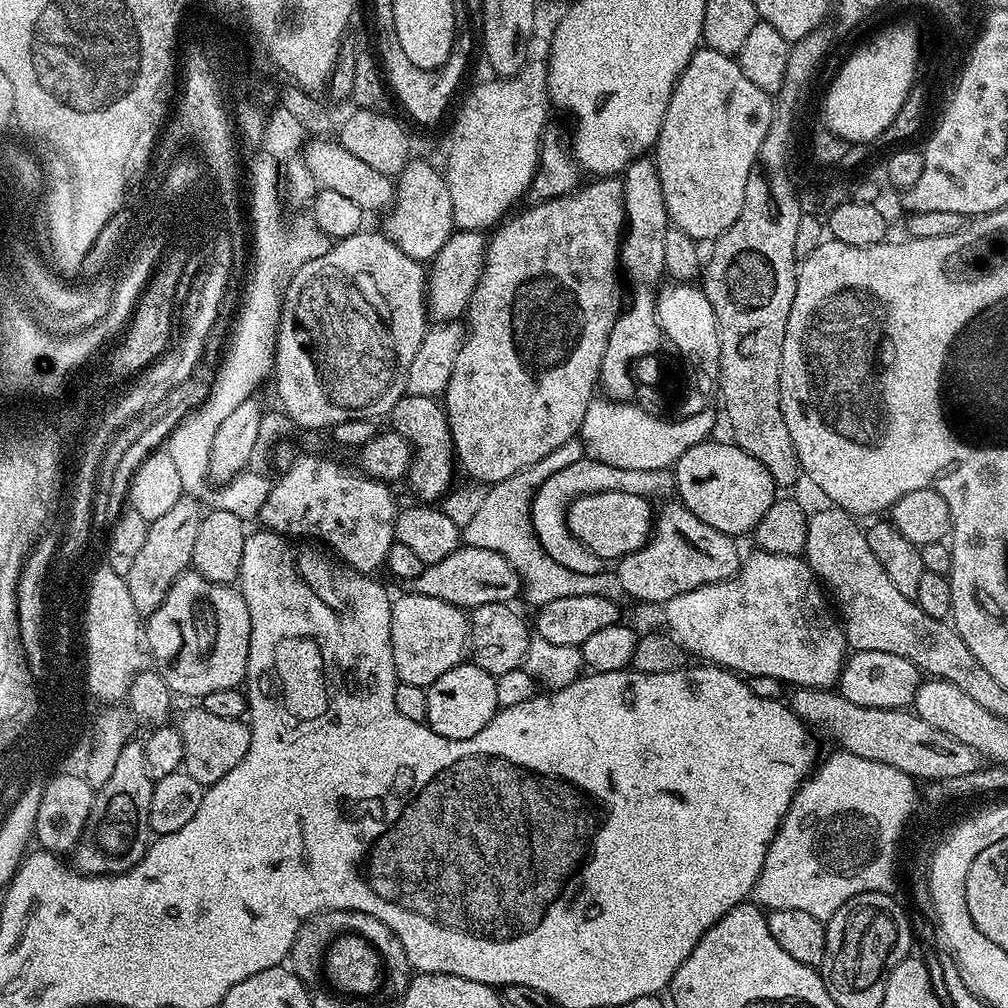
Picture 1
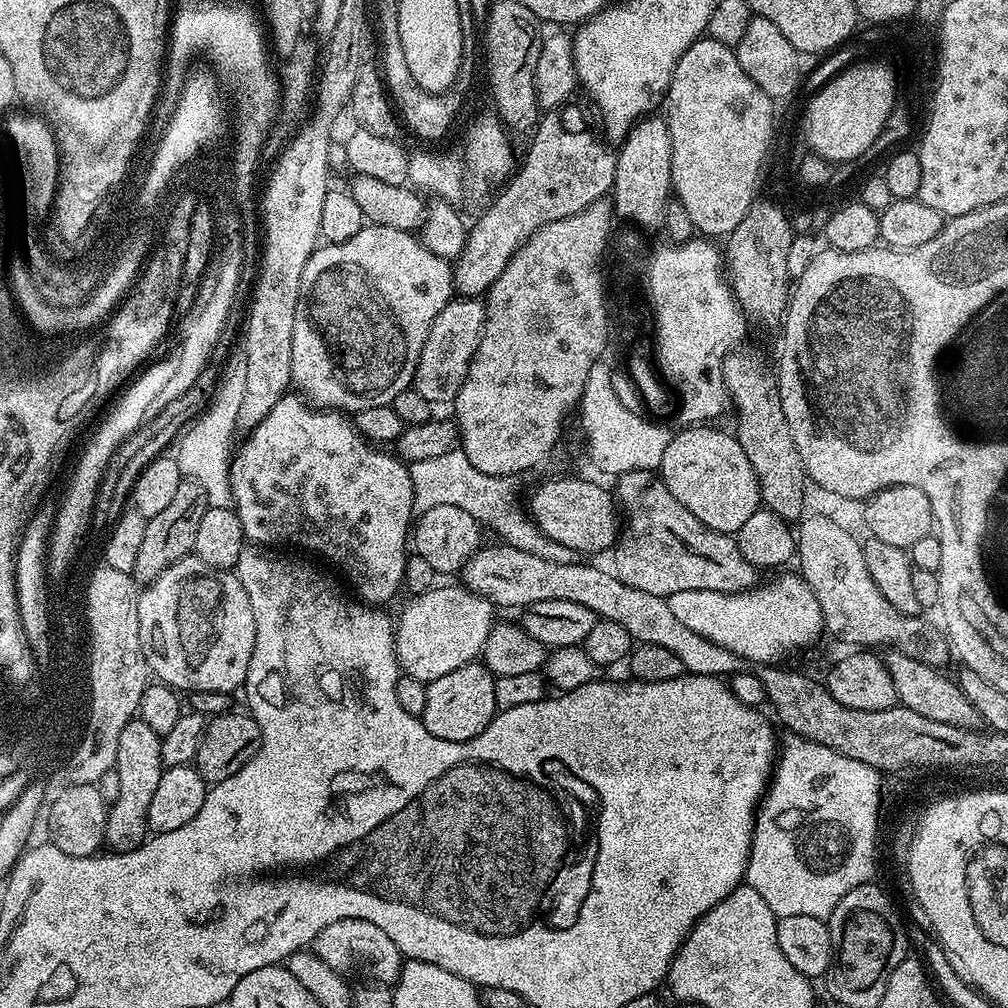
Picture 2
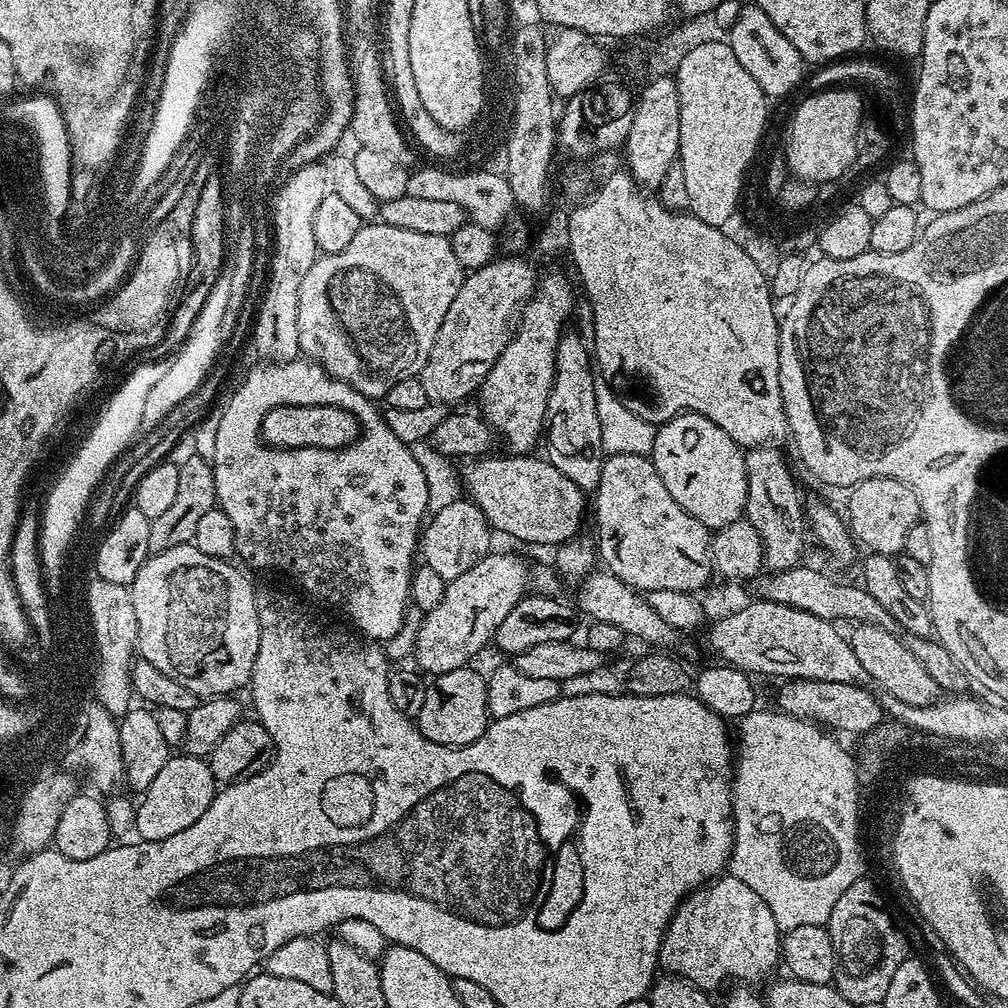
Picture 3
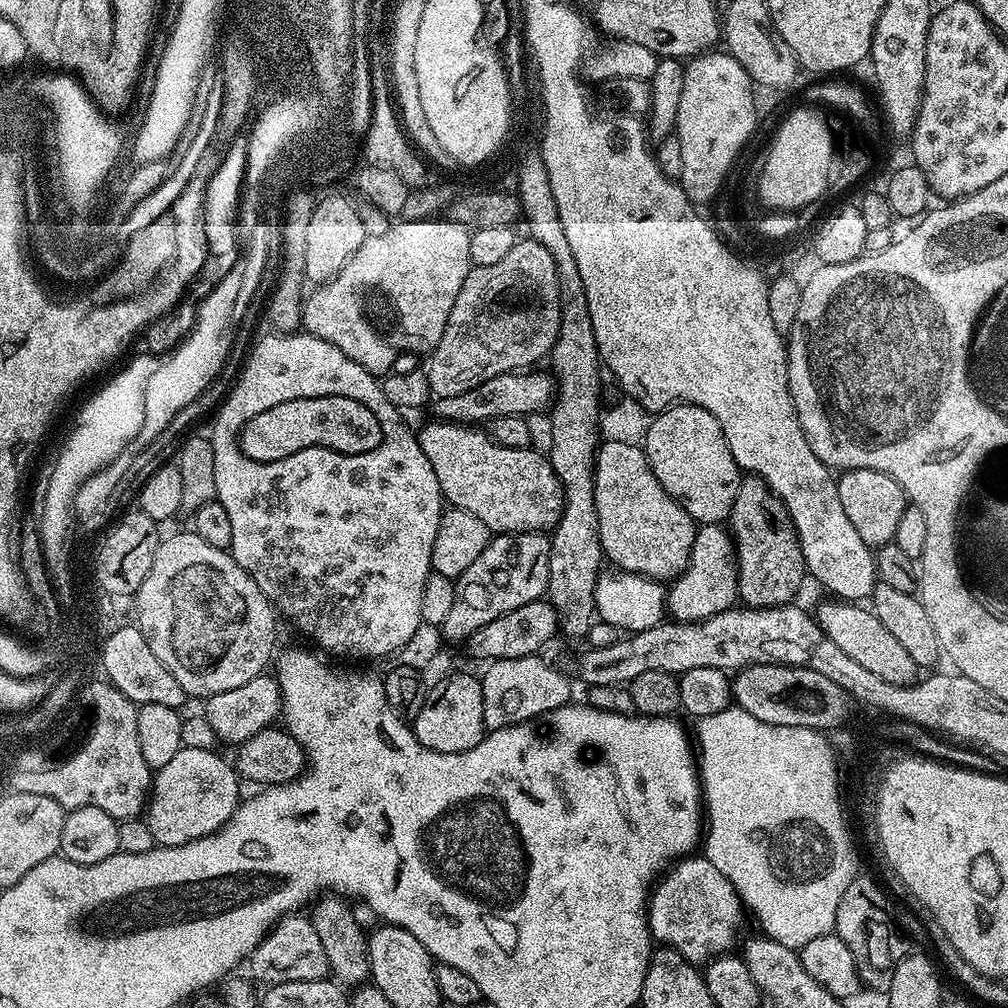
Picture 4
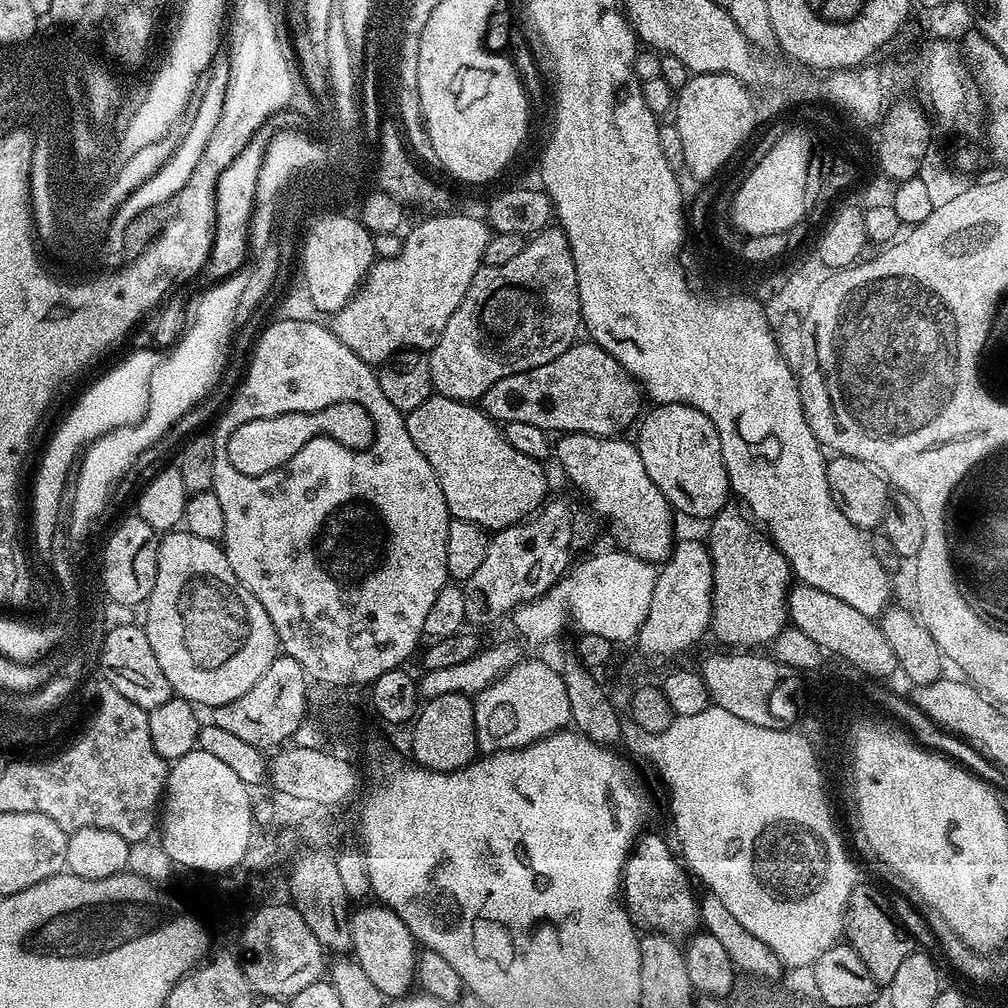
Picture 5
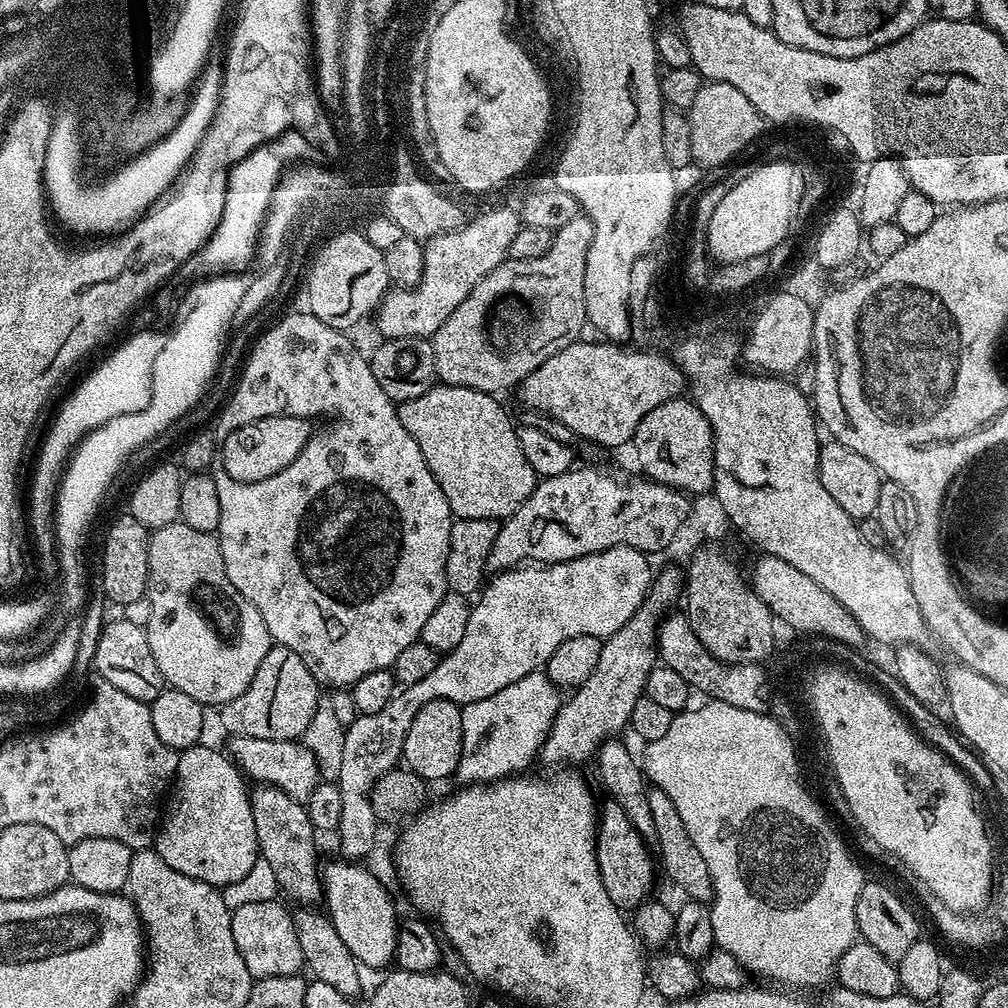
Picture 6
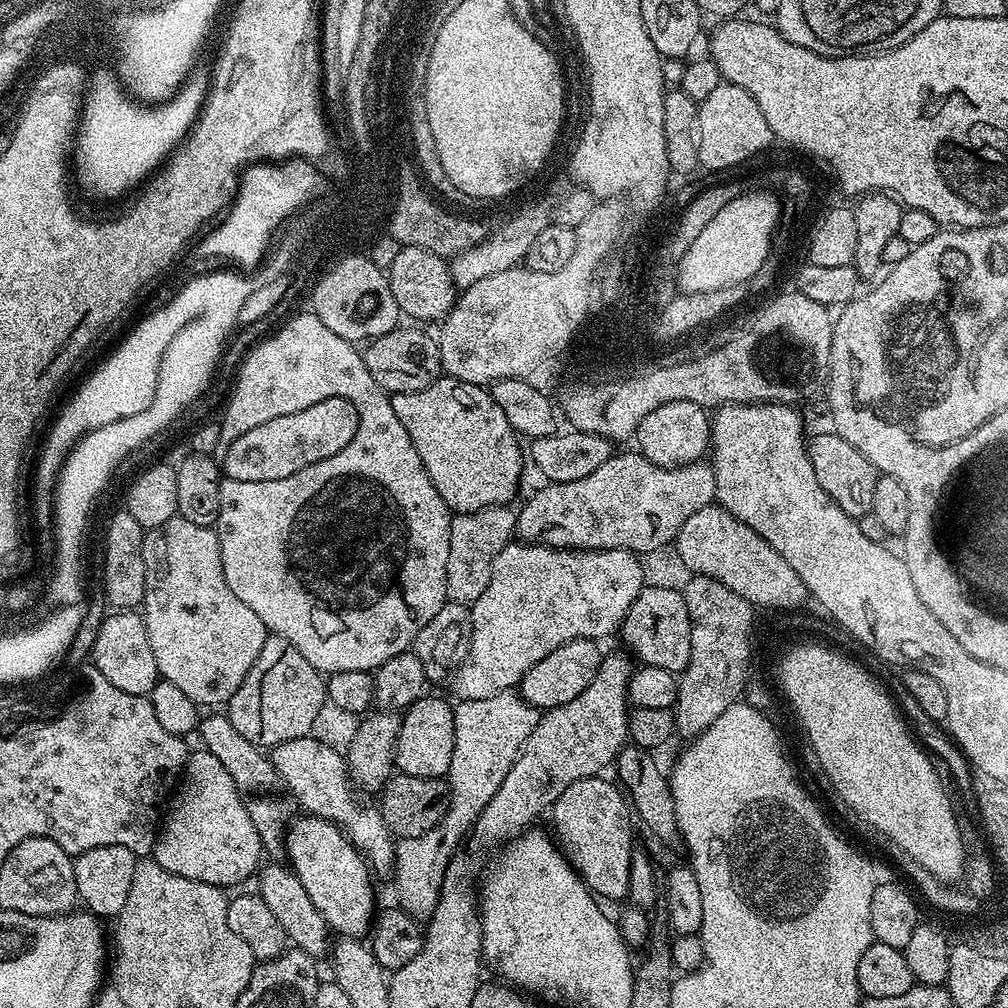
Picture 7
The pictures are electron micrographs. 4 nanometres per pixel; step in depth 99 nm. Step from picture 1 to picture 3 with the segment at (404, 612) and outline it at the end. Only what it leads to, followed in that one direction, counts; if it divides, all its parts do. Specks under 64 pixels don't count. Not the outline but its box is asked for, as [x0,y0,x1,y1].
[416,550,530,677]

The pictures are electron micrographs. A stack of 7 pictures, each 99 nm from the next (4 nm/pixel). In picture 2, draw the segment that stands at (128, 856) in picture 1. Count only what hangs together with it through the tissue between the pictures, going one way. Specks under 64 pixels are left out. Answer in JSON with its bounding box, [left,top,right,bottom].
[104,718,165,852]

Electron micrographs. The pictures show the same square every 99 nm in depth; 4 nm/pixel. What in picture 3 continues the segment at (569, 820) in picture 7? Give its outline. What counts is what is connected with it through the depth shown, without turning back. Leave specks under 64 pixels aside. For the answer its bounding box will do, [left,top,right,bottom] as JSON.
[659,874,782,994]

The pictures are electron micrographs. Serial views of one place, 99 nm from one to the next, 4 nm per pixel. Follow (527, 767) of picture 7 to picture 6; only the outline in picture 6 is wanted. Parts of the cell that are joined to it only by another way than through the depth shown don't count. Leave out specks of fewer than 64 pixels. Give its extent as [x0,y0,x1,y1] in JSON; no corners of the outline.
[540,568,683,766]

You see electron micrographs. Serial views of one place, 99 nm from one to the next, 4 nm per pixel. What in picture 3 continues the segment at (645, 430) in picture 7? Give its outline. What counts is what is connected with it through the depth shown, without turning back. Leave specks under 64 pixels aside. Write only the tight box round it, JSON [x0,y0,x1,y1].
[650,412,748,530]

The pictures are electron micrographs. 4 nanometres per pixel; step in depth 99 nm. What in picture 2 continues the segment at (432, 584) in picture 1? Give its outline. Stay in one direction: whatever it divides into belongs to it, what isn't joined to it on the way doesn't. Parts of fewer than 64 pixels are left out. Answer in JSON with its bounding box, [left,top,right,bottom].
[458,542,750,678]

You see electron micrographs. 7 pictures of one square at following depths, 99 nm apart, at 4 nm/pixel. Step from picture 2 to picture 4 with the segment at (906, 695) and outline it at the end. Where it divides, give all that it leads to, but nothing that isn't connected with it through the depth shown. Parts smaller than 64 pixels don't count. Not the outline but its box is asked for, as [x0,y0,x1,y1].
[814,602,918,684]

